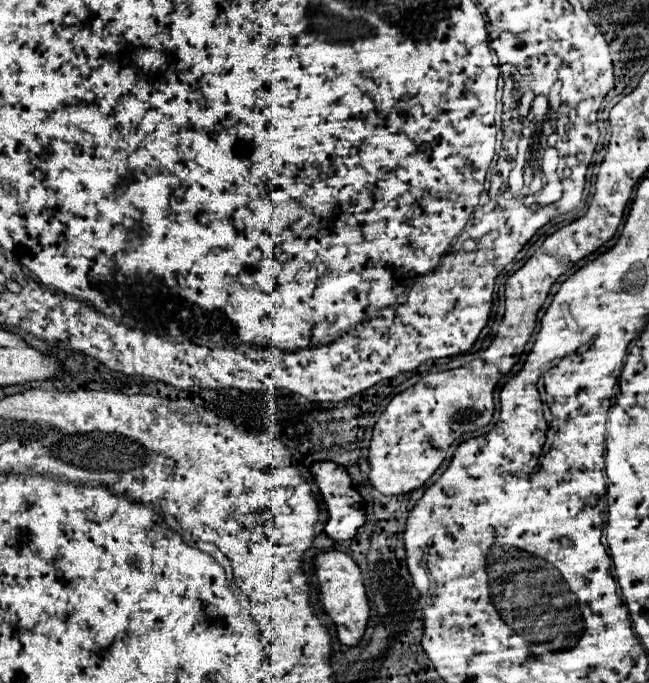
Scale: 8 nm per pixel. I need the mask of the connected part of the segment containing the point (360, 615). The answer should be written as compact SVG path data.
M323 552L315 560L317 566L317 578L321 586L319 600L323 608L329 612L333 622L337 624L337 634L341 644L345 646L357 646L365 634L367 622L369 622L369 600L363 586L363 576L355 560L343 552Z

